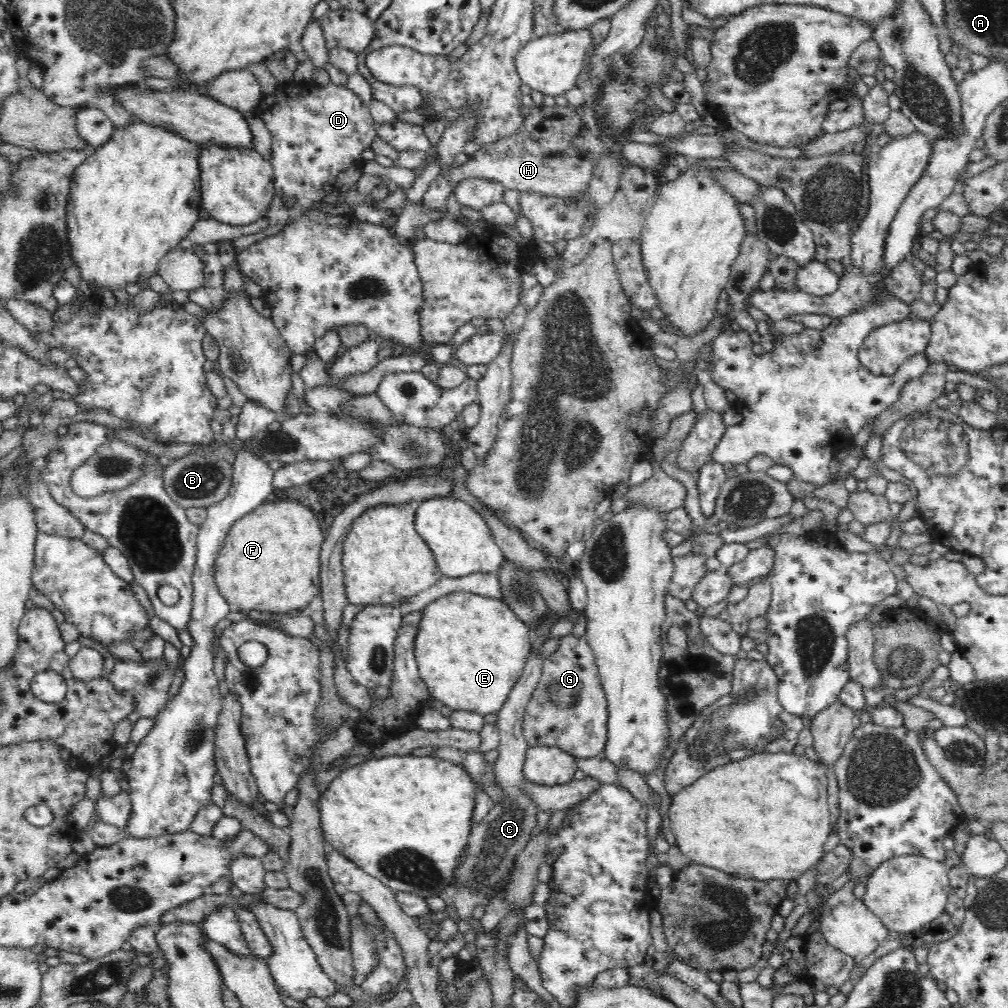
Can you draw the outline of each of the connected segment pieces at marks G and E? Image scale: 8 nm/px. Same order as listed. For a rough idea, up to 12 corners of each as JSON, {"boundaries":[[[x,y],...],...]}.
{"boundaries":[[[587,638],[544,659],[528,746],[601,756],[607,700]],[[453,592],[424,610],[429,696],[496,714],[530,626],[501,599]]]}

